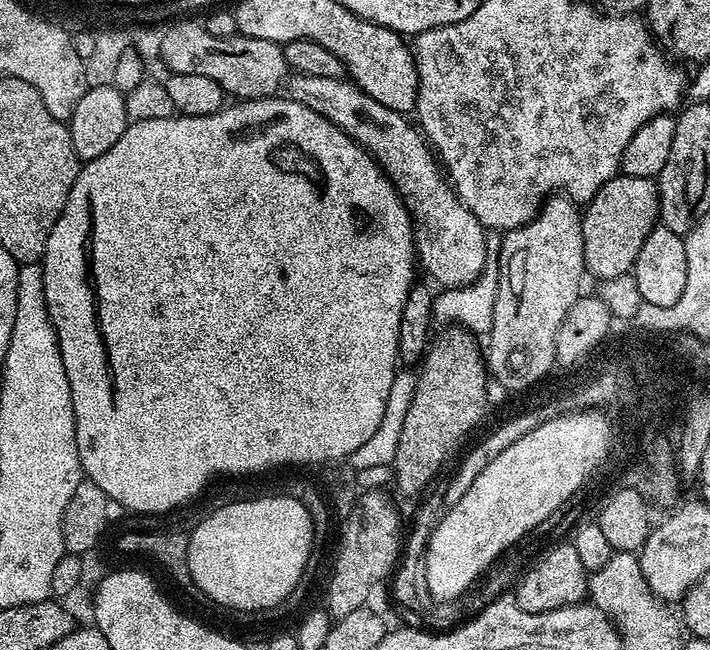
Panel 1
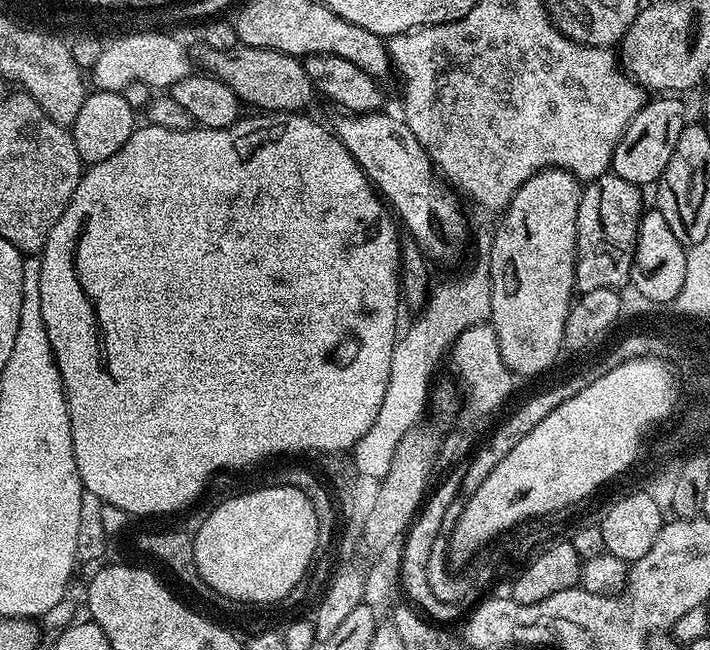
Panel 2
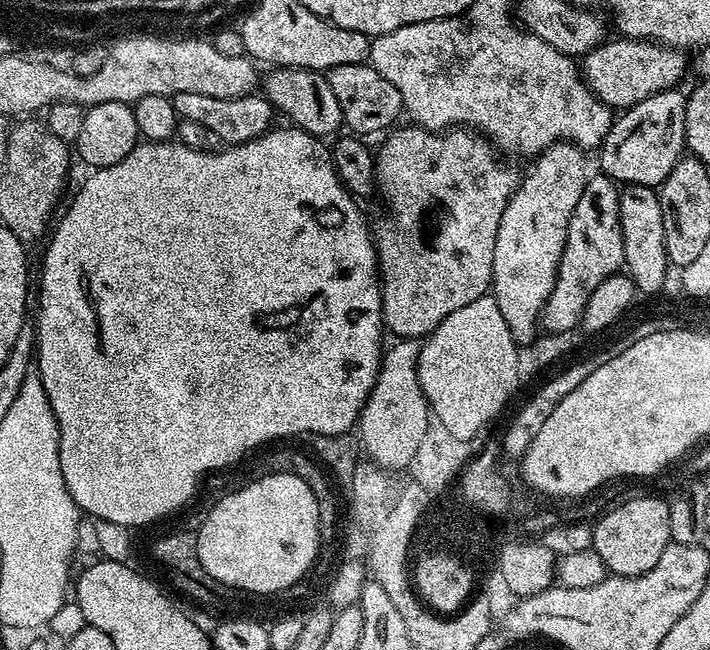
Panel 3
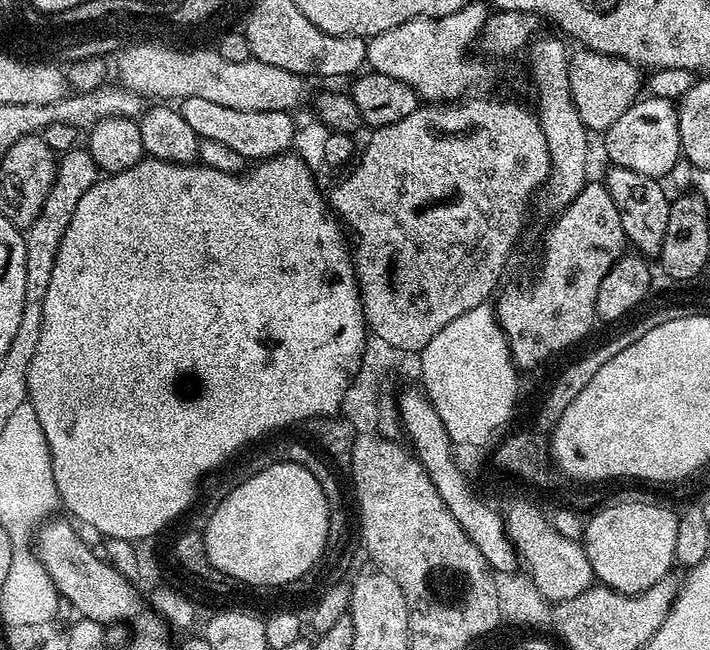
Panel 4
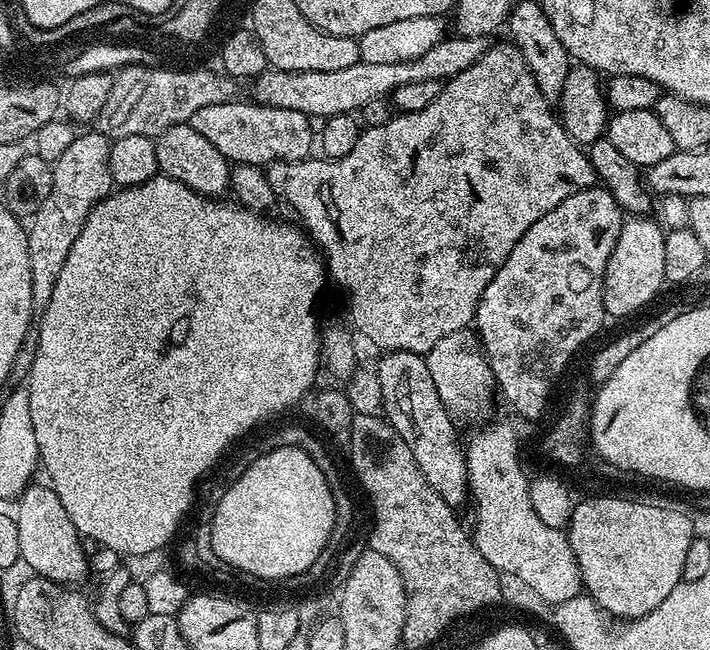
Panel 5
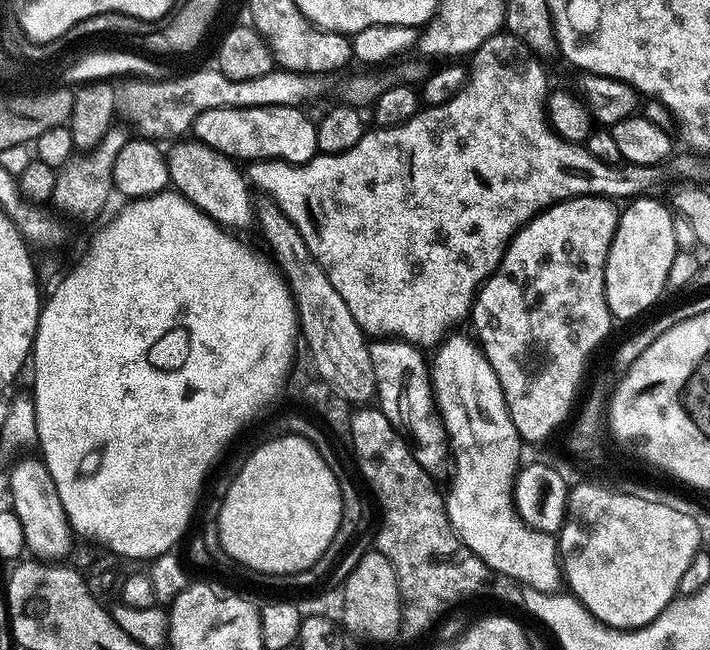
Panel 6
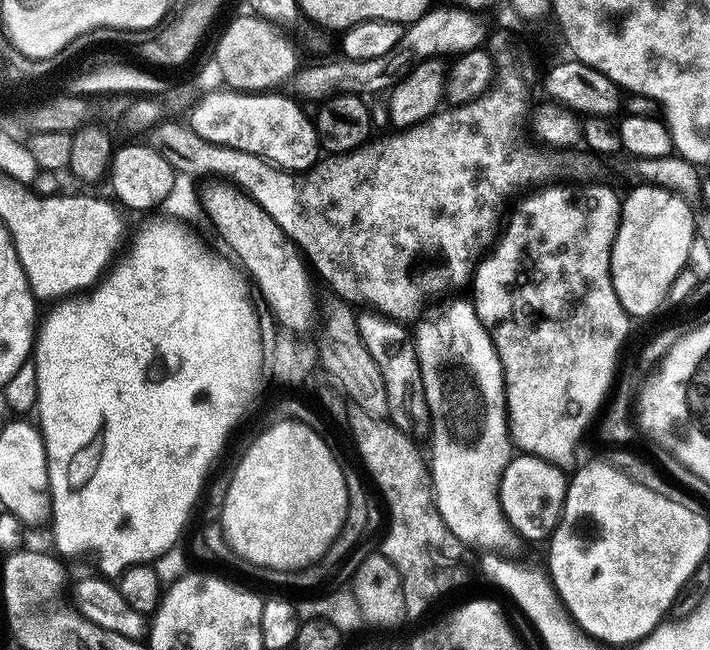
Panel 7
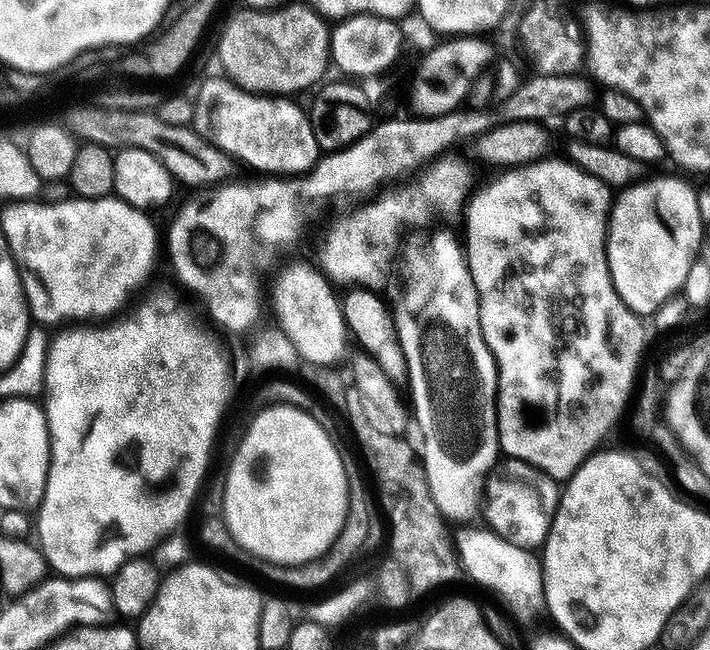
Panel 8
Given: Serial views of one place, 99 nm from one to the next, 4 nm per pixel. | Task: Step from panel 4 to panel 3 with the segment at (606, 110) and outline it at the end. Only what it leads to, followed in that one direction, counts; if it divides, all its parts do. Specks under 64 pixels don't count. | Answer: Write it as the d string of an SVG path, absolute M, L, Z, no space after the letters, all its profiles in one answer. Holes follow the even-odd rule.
M615 39L601 44L582 60L582 75L588 87L613 110L627 110L654 94L675 89L684 71L689 71L689 61L684 61L685 53L679 47L661 46L650 40Z

